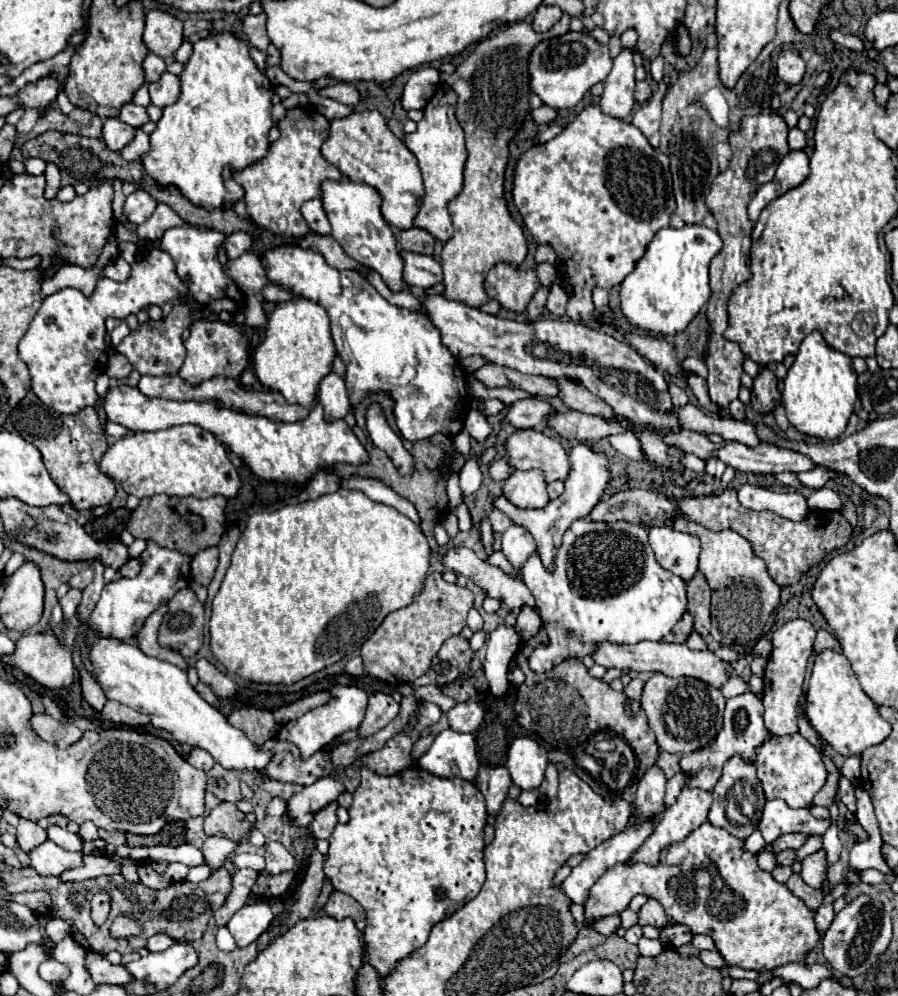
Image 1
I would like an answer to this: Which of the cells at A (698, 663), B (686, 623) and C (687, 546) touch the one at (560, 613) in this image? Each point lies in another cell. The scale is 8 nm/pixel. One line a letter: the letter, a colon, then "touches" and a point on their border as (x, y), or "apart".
A: touches (624, 643)
B: touches (674, 625)
C: touches (657, 561)

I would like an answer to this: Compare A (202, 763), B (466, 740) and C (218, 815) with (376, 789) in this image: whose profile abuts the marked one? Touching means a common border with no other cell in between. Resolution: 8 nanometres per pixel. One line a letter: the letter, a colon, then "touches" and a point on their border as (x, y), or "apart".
A: apart
B: touches (442, 777)
C: apart

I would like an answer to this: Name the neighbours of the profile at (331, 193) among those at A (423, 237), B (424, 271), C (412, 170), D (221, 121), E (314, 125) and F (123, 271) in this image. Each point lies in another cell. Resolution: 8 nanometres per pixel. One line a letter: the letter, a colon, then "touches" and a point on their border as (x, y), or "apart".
A: touches (397, 242)
B: touches (402, 269)
C: touches (379, 195)
D: apart
E: touches (324, 181)
F: apart

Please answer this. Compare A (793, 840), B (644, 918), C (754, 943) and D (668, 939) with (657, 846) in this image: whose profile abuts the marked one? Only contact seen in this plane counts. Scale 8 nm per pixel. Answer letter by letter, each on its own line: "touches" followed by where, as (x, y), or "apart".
A: apart
B: apart
C: touches (664, 849)
D: apart

